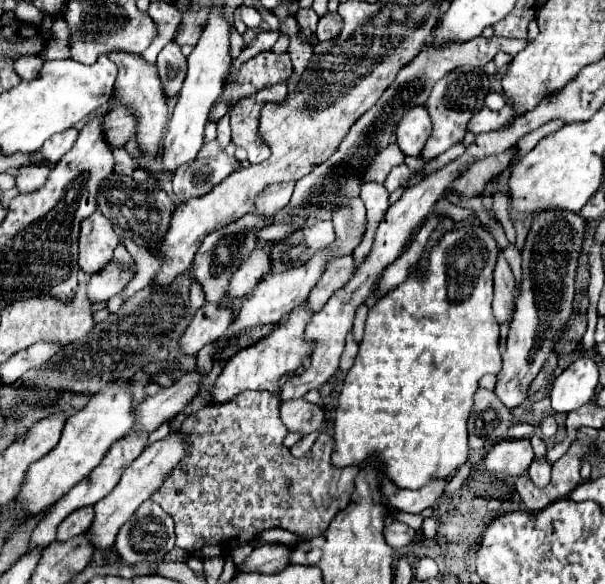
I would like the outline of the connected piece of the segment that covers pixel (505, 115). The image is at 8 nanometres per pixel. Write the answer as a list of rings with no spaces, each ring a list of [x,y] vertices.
[[[505,103],[505,107],[501,111],[491,111],[491,109],[483,107],[469,121],[469,131],[477,135],[477,133],[485,133],[485,131],[493,131],[497,127],[503,127],[505,123],[509,123],[513,119],[513,113],[515,113],[515,107],[511,107],[509,103]]]

